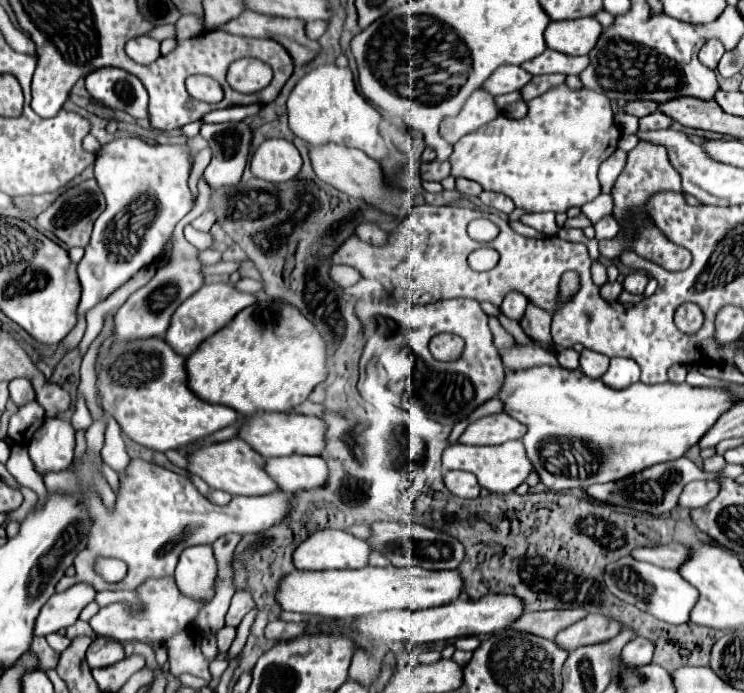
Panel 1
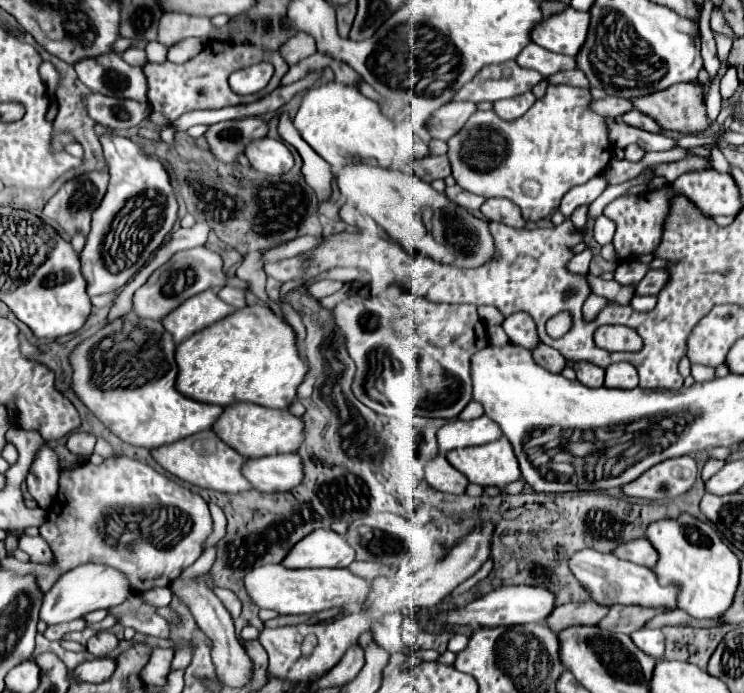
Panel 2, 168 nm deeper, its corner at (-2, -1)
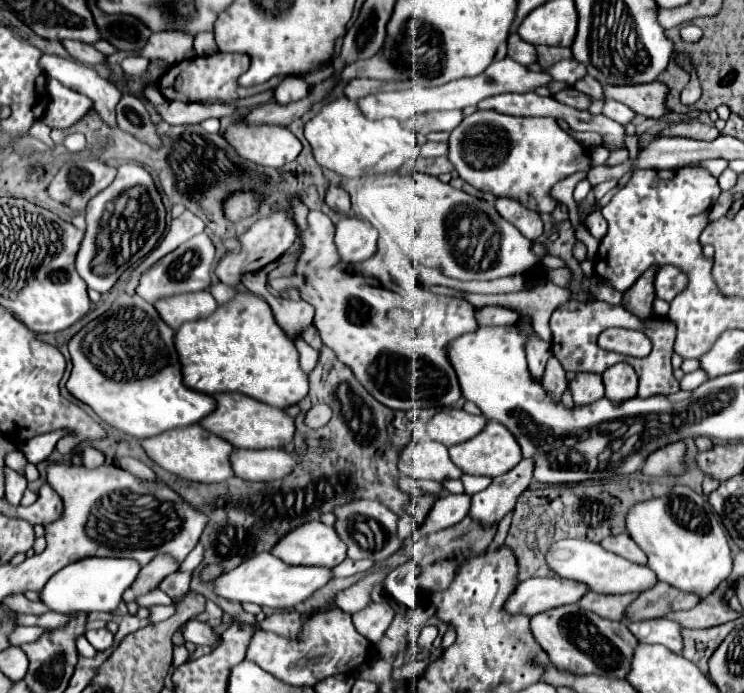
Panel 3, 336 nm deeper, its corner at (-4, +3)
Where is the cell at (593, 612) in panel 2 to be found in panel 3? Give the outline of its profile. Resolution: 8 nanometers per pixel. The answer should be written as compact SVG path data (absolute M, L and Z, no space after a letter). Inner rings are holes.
M588 591L582 599L580 605L582 609L588 609L604 619L612 621L624 621L626 617L626 607L638 597L638 593L624 593L624 595L604 595L604 593L594 593Z

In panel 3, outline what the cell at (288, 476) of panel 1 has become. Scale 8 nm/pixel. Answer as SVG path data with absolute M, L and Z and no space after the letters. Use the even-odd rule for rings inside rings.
M234 449L232 471L246 481L282 479L294 469L294 459L282 449Z

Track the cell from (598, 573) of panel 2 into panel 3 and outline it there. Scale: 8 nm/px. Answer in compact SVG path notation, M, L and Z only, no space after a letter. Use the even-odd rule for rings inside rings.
M562 539L552 543L546 553L546 565L560 577L586 583L596 593L632 593L632 591L640 593L658 583L656 575L646 565L630 563L628 559L616 557L614 553L602 549L598 543L580 539Z

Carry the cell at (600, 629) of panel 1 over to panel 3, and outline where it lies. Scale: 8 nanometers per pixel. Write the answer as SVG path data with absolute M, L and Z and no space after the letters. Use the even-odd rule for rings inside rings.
M658 583L656 587L642 591L628 607L626 623L664 617L668 611L692 609L698 601L700 597L696 597L696 593L680 593L680 589L672 589L668 583Z

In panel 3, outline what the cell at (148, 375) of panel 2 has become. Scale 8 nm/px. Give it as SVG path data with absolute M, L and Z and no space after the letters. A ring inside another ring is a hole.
M122 293L114 305L98 319L86 323L68 343L72 357L72 375L66 389L82 403L90 405L94 413L108 425L138 439L154 437L164 431L198 423L214 409L214 399L206 393L192 391L182 383L180 361L174 349L174 331L160 319L154 305L148 305L140 295Z

